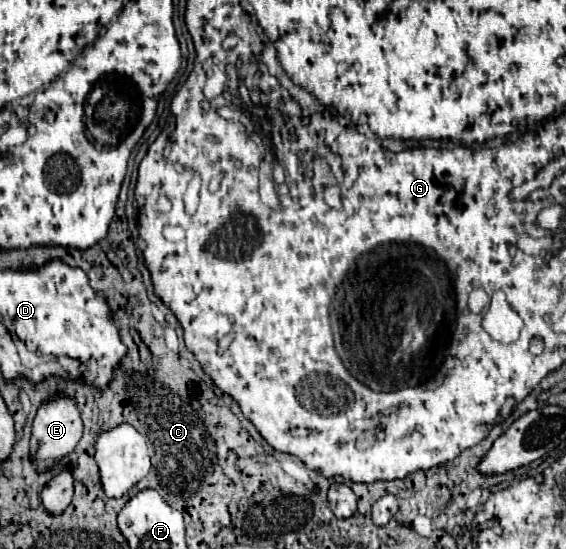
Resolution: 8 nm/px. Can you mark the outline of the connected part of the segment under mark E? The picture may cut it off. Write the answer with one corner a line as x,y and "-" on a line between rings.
56,392
56,396
52,400
42,402
42,406
38,408
36,418
34,418
32,438
30,438
30,450
32,450
32,456
38,464
38,468
40,470
52,468
62,456
70,454
76,448
76,444
80,442
82,432
84,432
82,416
80,416
80,410
78,410
78,404
74,398
66,396
64,392

